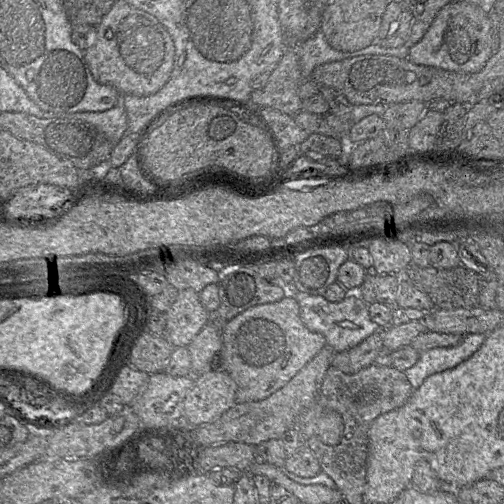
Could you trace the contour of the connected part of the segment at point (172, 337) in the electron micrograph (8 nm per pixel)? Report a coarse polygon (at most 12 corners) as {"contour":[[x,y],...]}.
{"contour":[[180,290],[165,311],[165,339],[187,346],[211,319],[199,293]]}

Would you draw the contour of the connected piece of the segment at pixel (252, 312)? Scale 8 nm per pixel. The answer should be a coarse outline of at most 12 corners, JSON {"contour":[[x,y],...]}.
{"contour":[[288,293],[222,325],[236,403],[285,386],[325,346]]}

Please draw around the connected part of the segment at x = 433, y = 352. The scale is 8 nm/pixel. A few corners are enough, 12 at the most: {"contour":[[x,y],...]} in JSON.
{"contour":[[486,334],[420,352],[404,371],[414,389],[430,375],[469,358]]}

